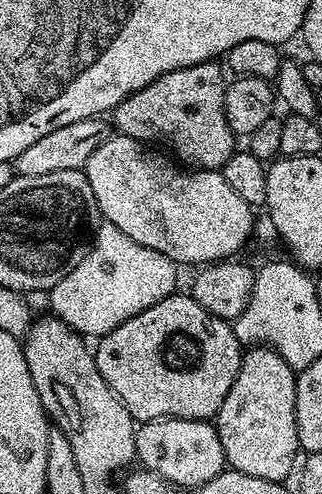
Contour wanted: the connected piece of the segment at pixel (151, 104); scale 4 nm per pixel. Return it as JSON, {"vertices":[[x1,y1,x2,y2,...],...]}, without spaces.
{"vertices":[[209,62,163,72,161,76,154,78,154,82,127,96,114,109,115,131,149,146,169,148,164,150,171,153,181,165,191,166,196,170,223,169,224,163,237,151,238,137,226,122,225,69,220,69,218,65,219,63]]}

